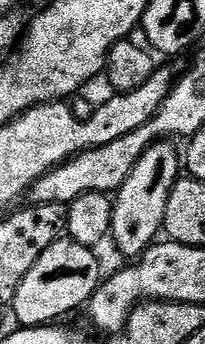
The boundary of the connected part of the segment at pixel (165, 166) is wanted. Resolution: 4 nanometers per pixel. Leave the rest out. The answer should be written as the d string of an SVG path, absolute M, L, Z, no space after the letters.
M174 143L150 144L145 154L141 154L137 166L133 166L127 181L119 187L117 199L113 204L109 240L110 243L115 243L116 250L123 256L142 256L146 248L156 243L158 236L155 235L163 232L165 202L169 202L169 190L173 190L175 181L181 176L181 152L171 144Z

